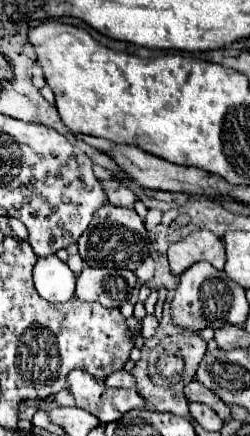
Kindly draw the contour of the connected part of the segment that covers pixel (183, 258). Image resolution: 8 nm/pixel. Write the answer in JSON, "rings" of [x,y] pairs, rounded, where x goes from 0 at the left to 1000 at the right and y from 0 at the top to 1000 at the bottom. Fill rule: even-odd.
{"rings":[[[832,528],[776,532],[752,546],[688,560],[672,569],[680,619],[704,633],[720,633],[736,619],[752,619],[768,606],[784,606],[800,596],[840,601],[872,619],[888,619],[896,601],[904,601],[904,573],[896,573],[888,550],[864,546]]]}

